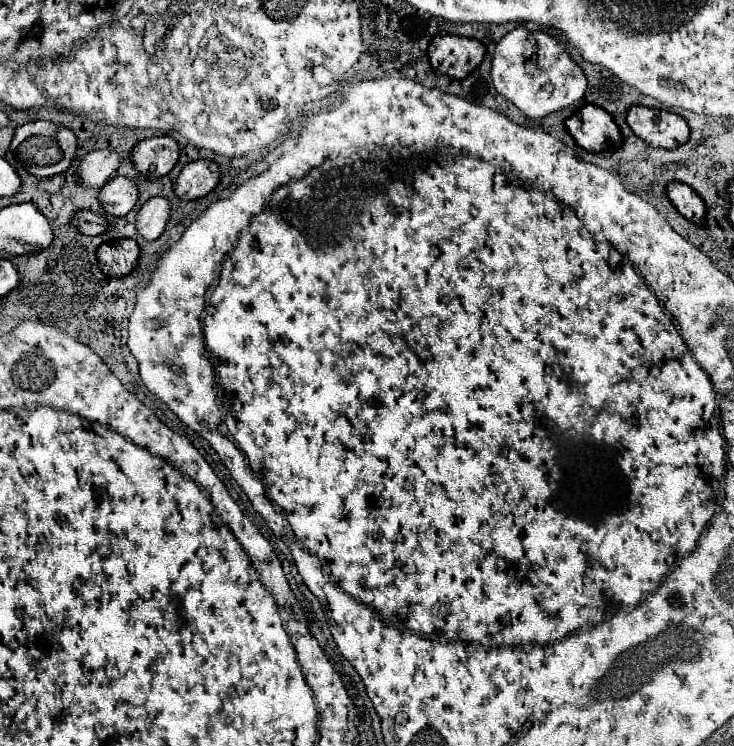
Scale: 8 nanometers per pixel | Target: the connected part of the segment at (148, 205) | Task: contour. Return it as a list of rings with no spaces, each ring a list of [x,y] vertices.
[[[164,197],[148,199],[136,215],[136,231],[146,241],[154,241],[164,233],[168,215],[170,215],[170,205]]]

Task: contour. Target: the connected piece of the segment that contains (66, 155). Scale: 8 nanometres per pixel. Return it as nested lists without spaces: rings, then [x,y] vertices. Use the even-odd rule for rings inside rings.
[[[32,121],[32,123],[16,127],[16,135],[10,143],[10,149],[28,167],[30,175],[44,179],[56,173],[64,173],[70,167],[74,159],[74,151],[76,151],[76,135],[58,123]]]

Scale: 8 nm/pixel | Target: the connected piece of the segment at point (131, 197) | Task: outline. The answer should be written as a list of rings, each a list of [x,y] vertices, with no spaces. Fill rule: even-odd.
[[[112,177],[98,193],[98,201],[112,217],[124,217],[136,203],[138,189],[134,181],[126,177]]]

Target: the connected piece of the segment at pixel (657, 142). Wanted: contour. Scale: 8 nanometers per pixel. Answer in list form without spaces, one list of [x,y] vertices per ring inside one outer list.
[[[636,105],[630,107],[626,121],[630,129],[650,147],[676,149],[684,145],[690,137],[690,129],[684,117],[670,111]]]

